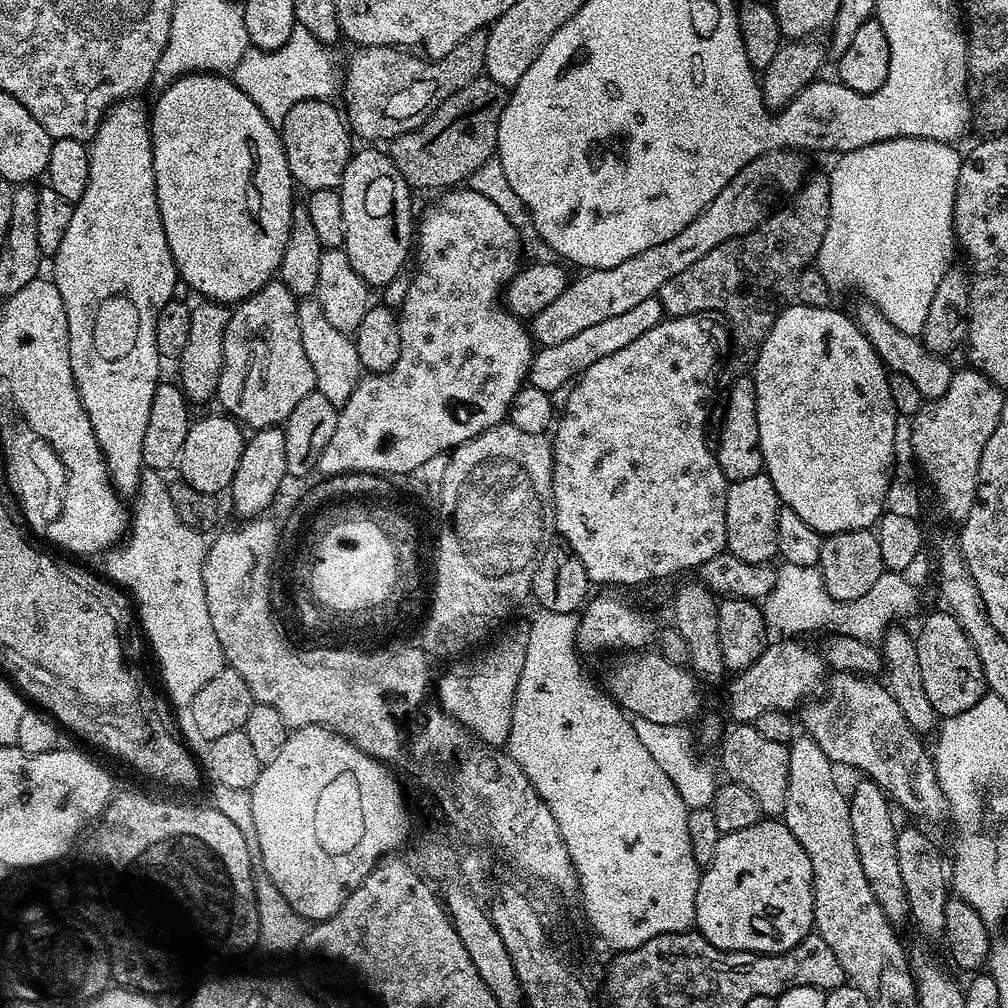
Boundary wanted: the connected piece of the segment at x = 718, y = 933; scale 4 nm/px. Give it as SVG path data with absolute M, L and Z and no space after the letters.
M761 818L746 830L721 835L714 858L700 873L695 931L727 952L761 952L769 956L790 950L813 931L815 922L812 867L806 850L780 818Z

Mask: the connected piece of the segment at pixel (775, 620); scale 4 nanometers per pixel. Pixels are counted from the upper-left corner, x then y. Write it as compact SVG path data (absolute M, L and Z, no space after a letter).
M781 563L776 568L774 590L770 590L768 597L762 601L764 623L773 633L780 632L776 634L783 634L788 638L799 637L801 635L799 632L820 632L823 628L829 628L827 631L832 634L876 642L888 631L890 625L895 621L892 620L895 616L912 616L920 604L920 596L916 593L915 586L907 578L907 575L885 570L878 578L878 582L874 582L874 586L870 586L870 590L866 590L866 594L862 598L842 602L834 599L830 590L826 590L826 582L822 578L819 567L790 566Z

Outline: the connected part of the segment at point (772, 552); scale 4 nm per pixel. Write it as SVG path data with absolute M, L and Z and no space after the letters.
M760 471L754 478L731 481L726 494L726 548L742 562L766 564L777 559L778 514L780 499L770 482L768 473Z

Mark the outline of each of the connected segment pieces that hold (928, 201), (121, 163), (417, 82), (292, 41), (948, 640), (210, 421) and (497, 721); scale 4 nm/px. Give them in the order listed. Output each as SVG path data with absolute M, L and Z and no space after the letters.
M894 138L883 140L870 146L862 146L853 152L845 152L833 166L828 176L830 182L830 218L826 238L822 238L822 246L818 250L814 264L820 269L822 278L826 278L828 285L834 290L840 288L857 288L867 303L874 305L902 334L919 337L920 331L926 324L926 313L930 310L930 301L934 299L934 290L938 290L938 282L953 267L952 255L957 255L956 242L956 191L960 177L961 153L955 152L952 144L943 144L937 140L923 140L922 138Z
M129 98L113 104L92 137L88 150L90 178L86 182L86 194L75 201L70 226L66 226L51 272L66 310L70 370L74 374L76 389L98 438L112 485L124 498L135 497L140 490L140 474L144 468L142 438L146 435L146 422L150 418L150 402L154 402L156 385L162 380L162 357L154 342L154 322L158 310L173 299L175 292L172 291L178 285L176 263L166 242L166 230L162 230L156 201L150 112L138 101Z
M487 31L470 34L440 60L421 58L398 47L357 47L344 72L342 108L349 129L357 137L360 135L364 142L391 142L422 126L422 122L426 122L426 118L430 118L430 114L443 100L450 98L450 94L462 90L462 86L482 75L487 41Z
M297 25L293 28L290 38L277 51L262 51L260 48L249 47L242 61L238 62L232 73L235 84L242 89L266 118L277 130L284 124L286 114L298 102L306 100L331 99L334 92L334 60L330 56L331 49L306 30Z
M947 610L932 612L924 620L920 633L915 633L914 643L918 650L918 666L922 666L922 686L926 689L926 698L934 706L937 717L957 716L974 702L986 695L986 685L982 666L970 638L959 622Z
M227 414L204 416L200 421L189 423L186 442L182 442L182 454L178 465L179 479L185 480L194 490L216 496L220 491L231 489L232 479L238 470L246 432L233 417Z
M523 635L516 636L513 640L504 640L501 644L496 644L493 648L485 647L483 651L484 653L481 656L472 656L469 655L467 658L469 660L461 659L459 662L461 664L456 664L453 668L448 668L444 672L444 677L439 677L438 680L438 702L440 706L444 709L444 711L450 713L452 717L457 720L458 723L463 724L465 728L468 729L469 732L472 733L473 736L476 737L477 740L489 745L489 746L504 746L507 745L508 735L510 734L510 726L512 725L512 703L514 702L514 694L516 693L516 687L518 686L518 678L522 674L522 670L524 669L524 642L525 637Z

